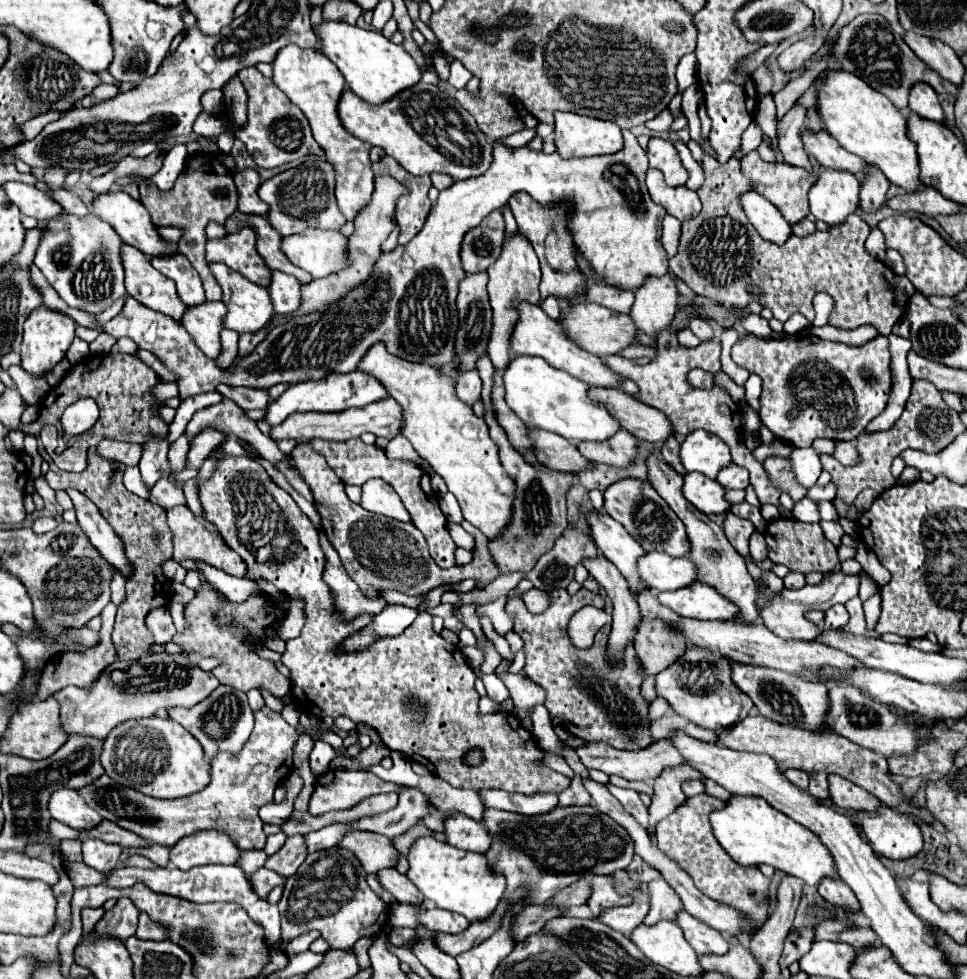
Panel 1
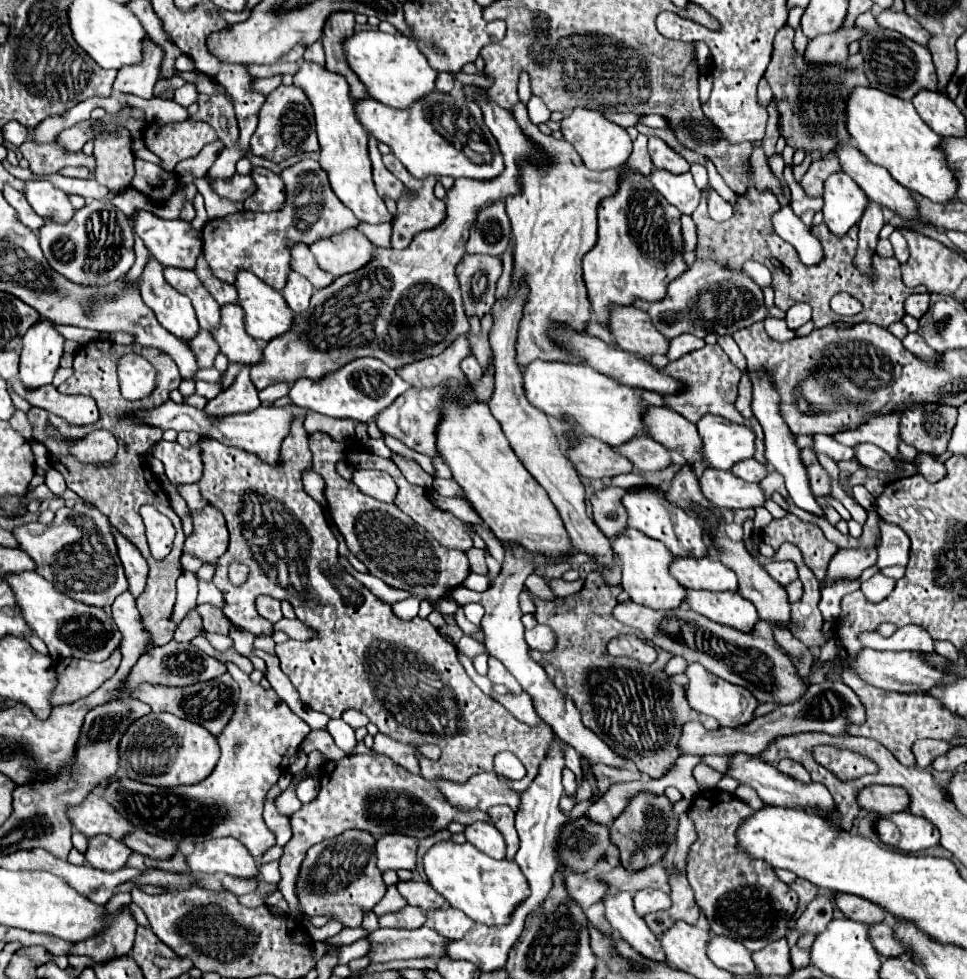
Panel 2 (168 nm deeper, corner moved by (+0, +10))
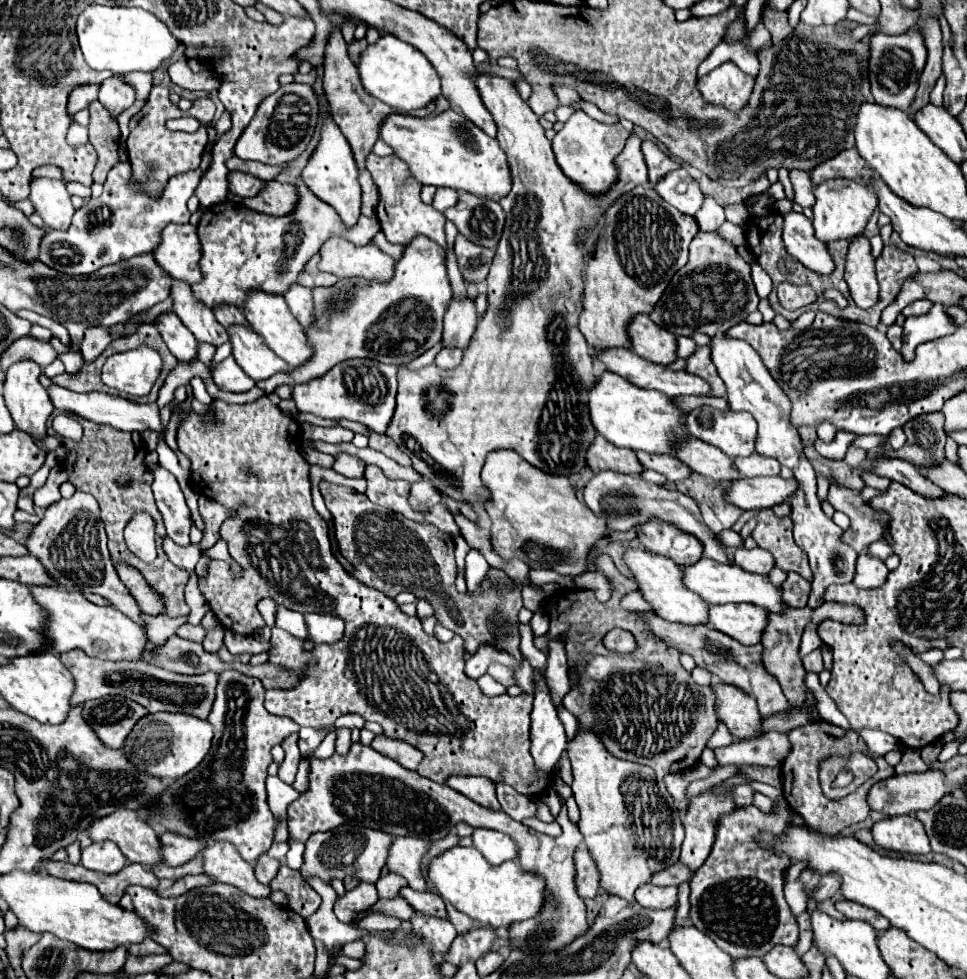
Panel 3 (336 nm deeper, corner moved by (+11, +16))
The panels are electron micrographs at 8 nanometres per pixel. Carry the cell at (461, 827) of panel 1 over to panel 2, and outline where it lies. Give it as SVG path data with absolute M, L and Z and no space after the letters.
M473 822L465 826L465 838L491 858L505 858L505 840L491 822Z

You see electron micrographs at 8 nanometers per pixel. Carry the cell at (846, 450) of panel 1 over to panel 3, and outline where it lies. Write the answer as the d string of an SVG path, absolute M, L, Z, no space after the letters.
M874 458L874 472L878 476L886 476L892 478L904 486L908 486L910 490L914 490L916 494L922 496L948 496L946 490L942 490L940 486L936 486L932 480L928 480L914 464L906 462L906 460L888 460L888 458Z

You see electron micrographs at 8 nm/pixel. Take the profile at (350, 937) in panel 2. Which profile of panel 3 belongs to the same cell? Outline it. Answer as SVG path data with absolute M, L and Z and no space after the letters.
M370 914L368 918L358 922L358 928L368 930L368 932L378 932L378 930L396 930L400 928L402 922L398 918L392 916L384 916L384 914Z

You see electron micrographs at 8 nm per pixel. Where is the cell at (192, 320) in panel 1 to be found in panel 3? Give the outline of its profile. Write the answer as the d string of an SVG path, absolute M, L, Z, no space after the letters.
M232 326L228 328L228 336L234 348L232 356L252 380L258 382L278 372L290 372L290 366L284 364L284 360L280 360L256 332L244 326Z

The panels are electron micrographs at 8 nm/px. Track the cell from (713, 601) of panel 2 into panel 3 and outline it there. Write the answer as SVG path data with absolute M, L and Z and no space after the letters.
M754 604L710 606L710 626L732 636L744 646L760 644L768 612Z

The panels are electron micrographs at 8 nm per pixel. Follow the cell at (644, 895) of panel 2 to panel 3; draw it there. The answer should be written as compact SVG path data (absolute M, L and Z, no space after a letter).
M644 884L636 890L636 900L644 908L658 908L658 910L674 908L678 906L678 888L676 886L662 888L654 884Z

